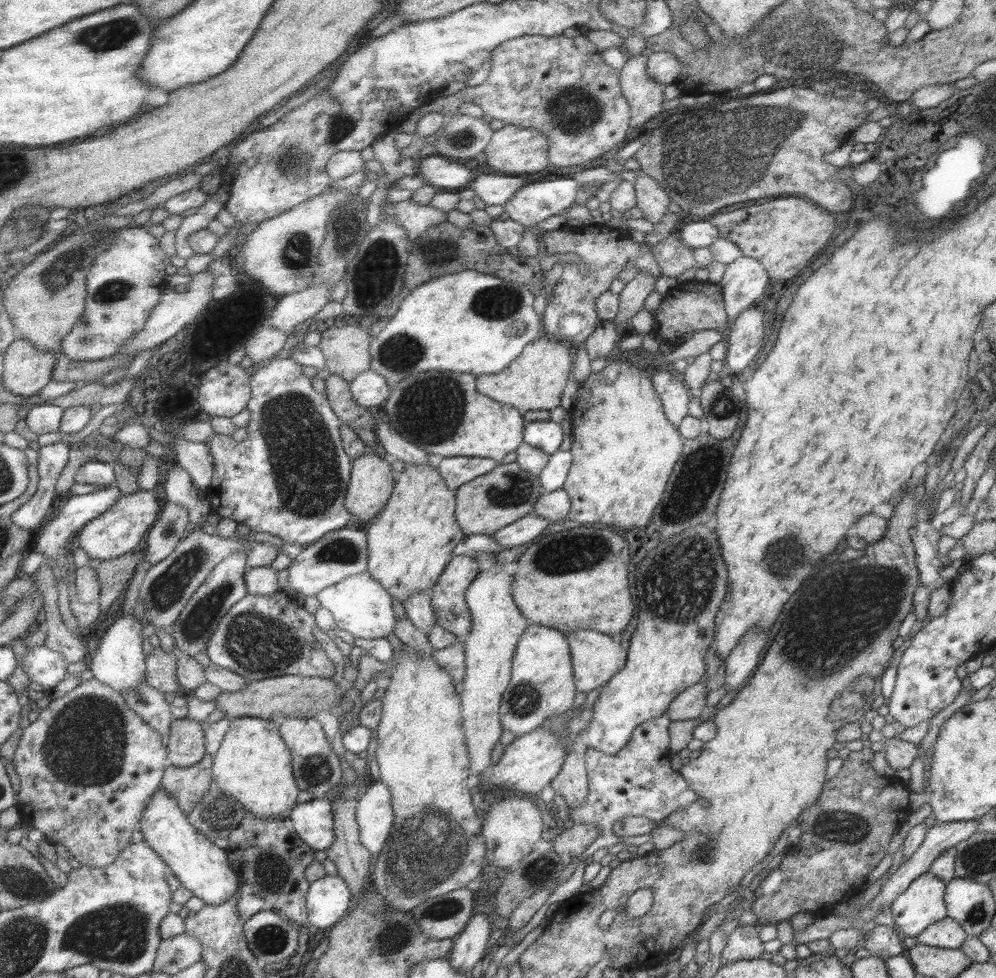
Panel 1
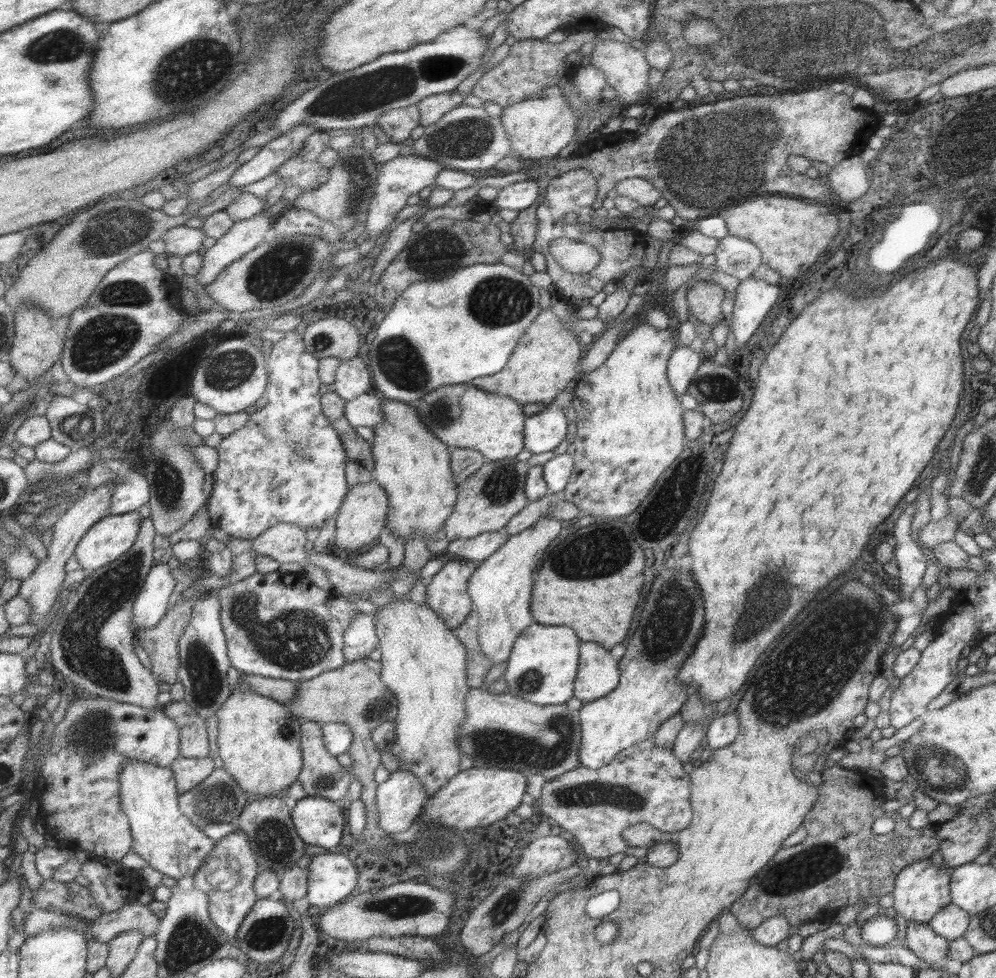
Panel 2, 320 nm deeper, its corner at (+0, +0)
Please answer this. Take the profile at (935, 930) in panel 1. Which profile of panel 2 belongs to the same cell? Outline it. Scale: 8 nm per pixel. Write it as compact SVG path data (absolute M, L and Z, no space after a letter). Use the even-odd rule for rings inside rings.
M950 902L931 917L928 925L933 932L950 941L964 935L969 919L968 912Z

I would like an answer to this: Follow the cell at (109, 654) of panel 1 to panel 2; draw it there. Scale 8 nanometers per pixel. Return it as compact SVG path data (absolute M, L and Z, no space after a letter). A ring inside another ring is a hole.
M155 562L148 570L144 583L136 594L132 608L133 627L152 627L166 613L169 594L175 580L166 563Z

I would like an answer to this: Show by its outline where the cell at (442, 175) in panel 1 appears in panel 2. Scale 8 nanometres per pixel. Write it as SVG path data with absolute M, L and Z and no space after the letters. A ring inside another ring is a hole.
M413 153L406 156L397 155L387 162L380 163L379 167L376 168L374 196L369 201L368 215L365 220L364 230L368 235L367 240L375 240L375 238L380 236L381 232L389 229L393 225L393 215L405 206L405 200L411 194L418 193L425 186L433 185L436 174L443 167L442 164L434 160L429 160Z

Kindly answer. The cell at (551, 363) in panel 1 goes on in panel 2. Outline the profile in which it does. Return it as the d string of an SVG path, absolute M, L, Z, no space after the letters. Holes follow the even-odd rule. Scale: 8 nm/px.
M541 309L517 340L505 368L493 376L478 376L471 380L471 384L481 391L508 396L520 405L531 402L548 405L576 378L582 347L578 336L560 318L550 309Z

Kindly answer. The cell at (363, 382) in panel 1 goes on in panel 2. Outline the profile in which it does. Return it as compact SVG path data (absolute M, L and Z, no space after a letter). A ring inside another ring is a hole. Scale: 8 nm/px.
M357 355L340 361L335 371L333 392L348 401L359 394L372 391L372 376L366 362Z

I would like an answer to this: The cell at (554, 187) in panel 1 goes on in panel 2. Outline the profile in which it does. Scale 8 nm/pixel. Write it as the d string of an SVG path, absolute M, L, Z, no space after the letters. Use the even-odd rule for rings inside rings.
M530 178L525 179L497 190L494 203L498 209L521 211L528 208L539 197L538 192L537 183Z

